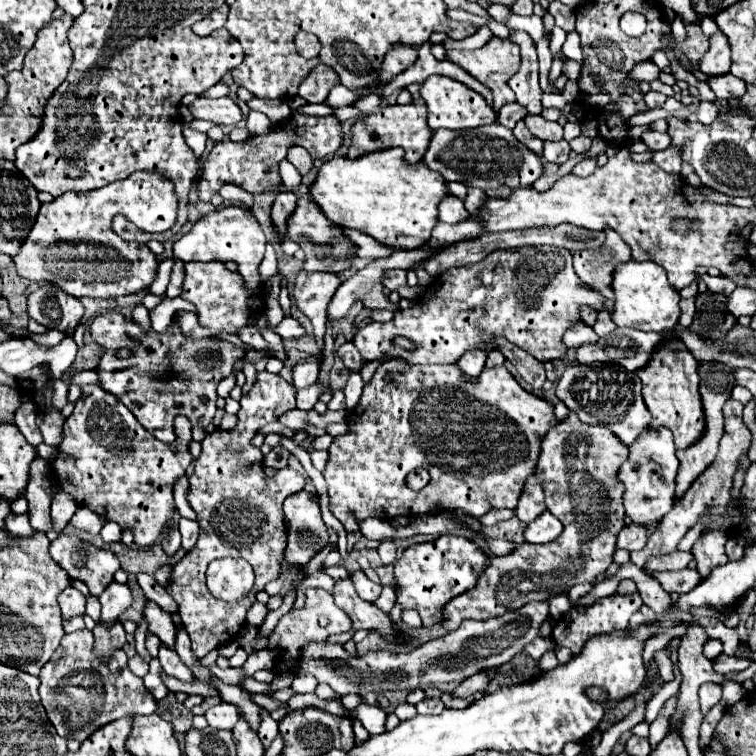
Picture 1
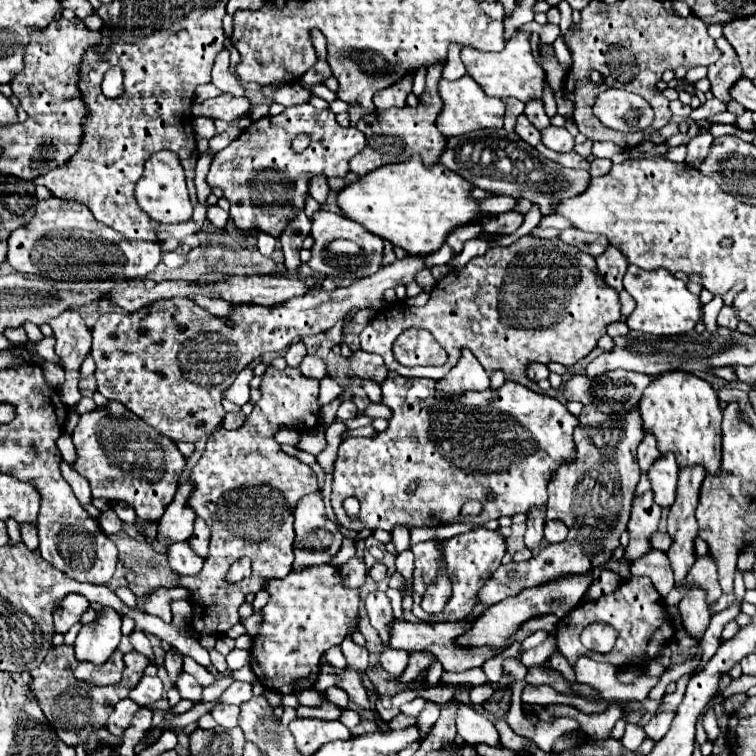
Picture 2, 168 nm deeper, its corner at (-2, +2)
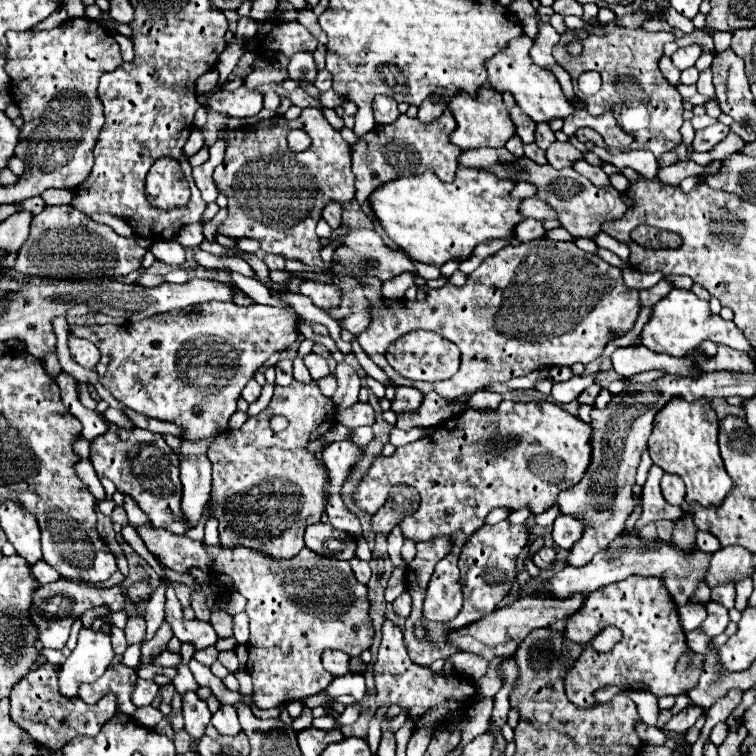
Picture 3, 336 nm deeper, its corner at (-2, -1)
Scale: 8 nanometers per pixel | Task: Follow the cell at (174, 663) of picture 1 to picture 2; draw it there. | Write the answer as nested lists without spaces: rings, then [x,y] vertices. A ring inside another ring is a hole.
[[[187,673],[179,675],[177,691],[179,691],[181,699],[187,699],[191,703],[201,703],[203,701],[203,687],[195,681],[195,677],[191,677]]]

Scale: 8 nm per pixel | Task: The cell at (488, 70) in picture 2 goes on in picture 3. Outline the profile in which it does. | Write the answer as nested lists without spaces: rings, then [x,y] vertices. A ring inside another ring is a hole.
[[[523,34],[515,40],[511,40],[497,56],[487,60],[485,68],[487,68],[489,86],[495,88],[497,92],[511,92],[517,106],[527,116],[531,116],[535,122],[549,122],[551,118],[567,118],[569,114],[573,114],[573,106],[561,92],[561,86],[559,86],[555,74],[551,70],[539,68],[531,62],[531,58],[529,58],[531,46],[533,46],[533,40],[527,34]]]

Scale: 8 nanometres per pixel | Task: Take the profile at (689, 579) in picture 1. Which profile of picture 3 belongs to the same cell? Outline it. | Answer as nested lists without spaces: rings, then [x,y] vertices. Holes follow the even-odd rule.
[[[727,546],[711,556],[711,568],[707,570],[707,584],[715,588],[717,584],[737,582],[753,572],[751,552],[741,546]]]

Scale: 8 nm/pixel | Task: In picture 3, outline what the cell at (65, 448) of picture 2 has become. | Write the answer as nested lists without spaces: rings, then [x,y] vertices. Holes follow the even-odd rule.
[[[79,460],[79,462],[75,464],[75,472],[77,472],[77,476],[87,484],[89,492],[91,492],[97,500],[105,500],[103,486],[101,486],[97,474],[95,474],[95,468],[89,464],[89,460]]]

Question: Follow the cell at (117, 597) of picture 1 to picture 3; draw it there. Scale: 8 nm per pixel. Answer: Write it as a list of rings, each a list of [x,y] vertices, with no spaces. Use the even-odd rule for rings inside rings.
[[[81,628],[79,632],[79,642],[75,650],[69,654],[65,664],[59,670],[59,692],[67,698],[77,696],[77,690],[83,682],[95,682],[97,678],[103,676],[105,668],[111,664],[115,652],[111,648],[111,636],[105,634],[103,630],[93,630],[93,628]]]

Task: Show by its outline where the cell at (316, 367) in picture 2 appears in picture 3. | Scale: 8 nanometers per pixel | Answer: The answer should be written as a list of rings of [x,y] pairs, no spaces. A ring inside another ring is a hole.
[[[309,354],[309,356],[305,356],[305,366],[309,368],[309,372],[311,372],[311,378],[313,380],[321,380],[321,378],[325,378],[325,376],[329,376],[329,366],[327,366],[327,360],[325,358],[321,358],[321,356],[317,356],[317,354]]]

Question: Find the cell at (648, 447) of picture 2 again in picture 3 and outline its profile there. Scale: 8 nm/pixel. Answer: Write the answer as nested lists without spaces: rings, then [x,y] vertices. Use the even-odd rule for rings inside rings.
[[[651,466],[649,474],[647,474],[647,482],[643,486],[643,514],[637,520],[634,533],[637,534],[647,524],[647,522],[657,522],[661,518],[665,520],[677,520],[681,516],[681,508],[679,506],[671,506],[663,500],[659,482],[661,482],[663,470],[659,466]]]

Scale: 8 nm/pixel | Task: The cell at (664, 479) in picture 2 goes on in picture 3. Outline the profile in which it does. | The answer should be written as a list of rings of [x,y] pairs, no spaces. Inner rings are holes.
[[[663,474],[663,480],[661,480],[661,492],[665,496],[665,500],[669,504],[675,504],[675,506],[681,506],[683,500],[685,500],[685,484],[683,480],[679,480],[677,476],[671,476],[671,474]]]

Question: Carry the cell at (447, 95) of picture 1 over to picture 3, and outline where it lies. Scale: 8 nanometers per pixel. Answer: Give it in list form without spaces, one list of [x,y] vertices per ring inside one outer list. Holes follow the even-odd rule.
[[[481,86],[477,90],[477,98],[459,92],[459,96],[455,96],[455,100],[451,100],[449,110],[455,116],[457,128],[455,132],[451,132],[451,142],[455,146],[459,146],[461,150],[469,150],[469,148],[481,148],[481,146],[491,146],[491,148],[499,148],[505,146],[505,142],[515,134],[515,124],[509,118],[509,110],[503,106],[501,94]]]

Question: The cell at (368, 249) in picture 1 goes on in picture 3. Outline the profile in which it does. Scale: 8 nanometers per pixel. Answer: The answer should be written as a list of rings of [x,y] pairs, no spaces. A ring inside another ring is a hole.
[[[414,261],[418,275],[425,280],[435,280],[441,276],[440,269],[434,265],[429,265],[421,262]]]

